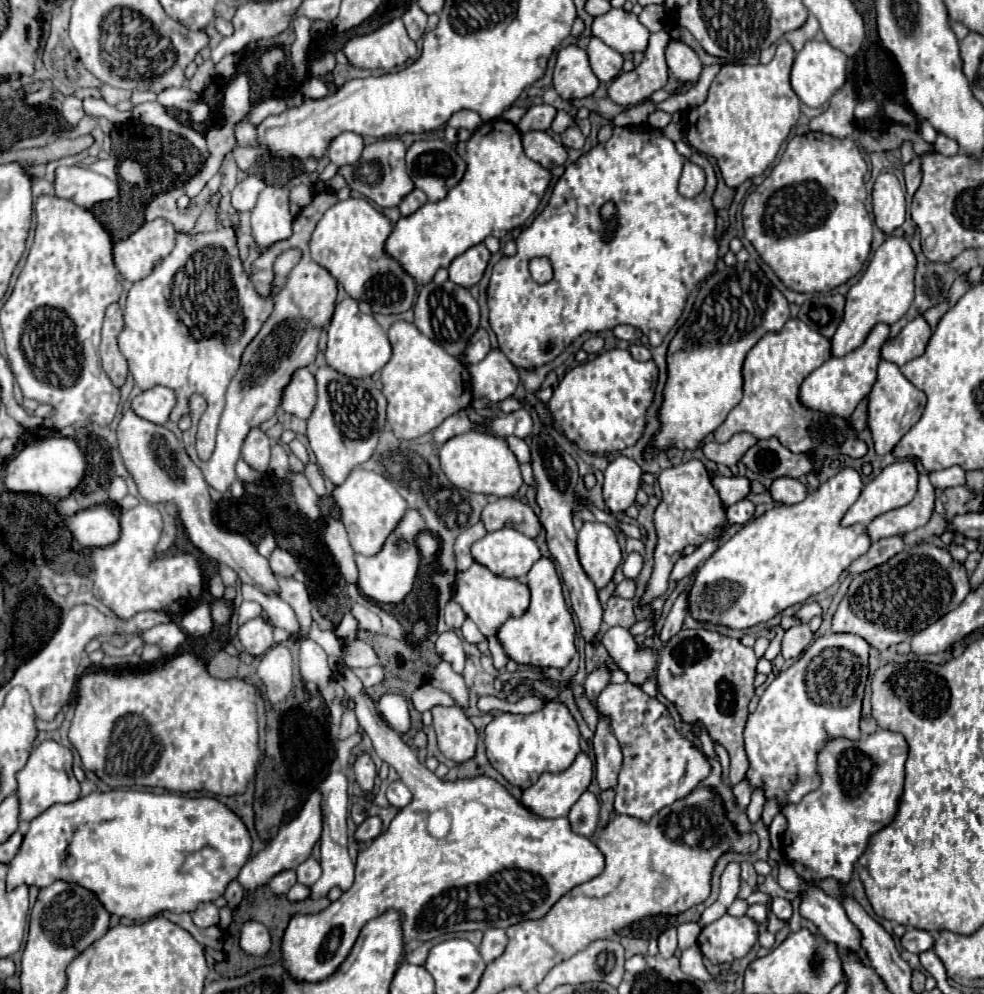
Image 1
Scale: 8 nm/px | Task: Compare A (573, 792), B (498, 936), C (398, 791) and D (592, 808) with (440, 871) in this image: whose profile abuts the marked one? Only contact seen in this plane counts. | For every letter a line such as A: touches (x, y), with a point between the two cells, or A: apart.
A: touches (537, 814)
B: touches (494, 927)
C: touches (404, 784)
D: touches (574, 830)

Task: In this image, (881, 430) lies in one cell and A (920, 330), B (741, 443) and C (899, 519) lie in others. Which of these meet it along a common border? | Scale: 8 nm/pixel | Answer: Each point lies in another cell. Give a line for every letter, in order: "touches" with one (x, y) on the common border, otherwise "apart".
A: touches (891, 362)
B: apart
C: apart

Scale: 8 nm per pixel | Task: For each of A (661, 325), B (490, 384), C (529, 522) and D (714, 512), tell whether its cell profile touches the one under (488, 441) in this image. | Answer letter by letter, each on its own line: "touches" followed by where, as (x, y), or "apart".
A: apart
B: apart
C: touches (503, 496)
D: apart

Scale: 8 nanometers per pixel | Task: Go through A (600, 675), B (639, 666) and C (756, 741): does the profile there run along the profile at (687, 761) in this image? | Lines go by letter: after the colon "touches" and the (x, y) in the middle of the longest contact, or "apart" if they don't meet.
A: touches (601, 690)
B: touches (632, 683)
C: apart

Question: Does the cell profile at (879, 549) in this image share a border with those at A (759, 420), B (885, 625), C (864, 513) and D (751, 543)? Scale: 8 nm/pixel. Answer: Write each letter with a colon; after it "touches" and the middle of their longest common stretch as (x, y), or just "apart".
A: apart
B: touches (878, 565)
C: apart
D: touches (860, 556)

